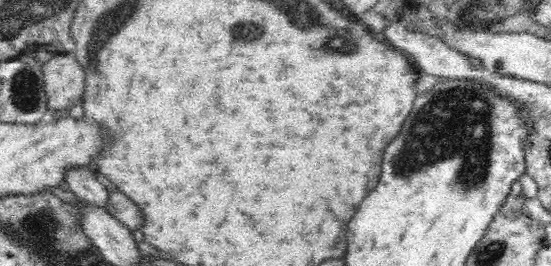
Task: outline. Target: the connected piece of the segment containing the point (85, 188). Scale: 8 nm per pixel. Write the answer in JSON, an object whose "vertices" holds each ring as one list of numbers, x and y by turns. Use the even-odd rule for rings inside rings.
{"vertices":[[83,166,67,170,64,174,64,182,66,188,80,200,106,208,105,202,109,193,103,184,97,181,96,172,92,167]]}

